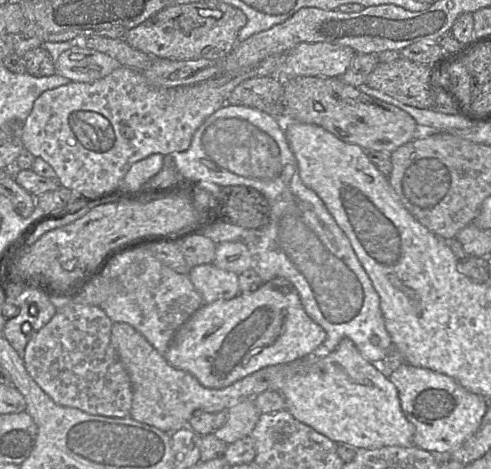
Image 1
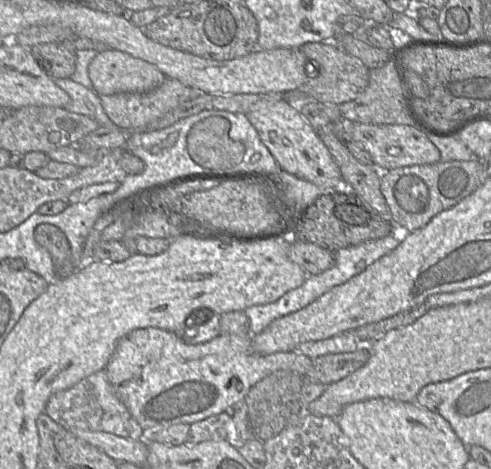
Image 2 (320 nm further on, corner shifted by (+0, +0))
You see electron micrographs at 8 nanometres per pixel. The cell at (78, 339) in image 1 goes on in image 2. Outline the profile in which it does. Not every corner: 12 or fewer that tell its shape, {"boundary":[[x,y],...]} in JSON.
{"boundary":[[105,370],[53,394],[44,411],[67,428],[131,440],[145,430]]}

